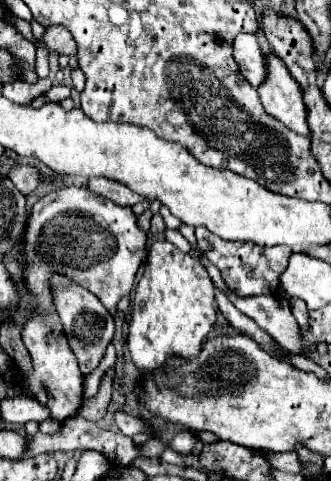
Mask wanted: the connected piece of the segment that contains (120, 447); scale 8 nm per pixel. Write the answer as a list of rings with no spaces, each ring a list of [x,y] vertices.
[[[74,416],[74,418],[70,418],[70,420],[66,420],[66,422],[62,424],[62,428],[60,428],[58,434],[42,434],[42,432],[34,434],[34,436],[30,438],[30,444],[28,444],[28,450],[26,450],[24,458],[38,456],[38,454],[46,454],[46,452],[52,454],[52,452],[58,452],[58,450],[80,450],[80,452],[84,452],[84,450],[96,450],[96,452],[104,454],[106,458],[110,458],[114,464],[128,464],[132,458],[136,458],[136,456],[140,456],[140,454],[142,454],[142,456],[150,456],[150,458],[160,456],[162,450],[164,450],[164,444],[162,444],[158,438],[154,438],[154,440],[150,440],[150,442],[144,444],[144,450],[142,450],[142,452],[138,452],[138,450],[134,448],[132,438],[128,438],[128,436],[124,436],[124,434],[114,434],[114,432],[110,432],[110,430],[104,430],[104,428],[98,426],[96,422],[90,422],[90,420],[82,418],[82,416]]]

